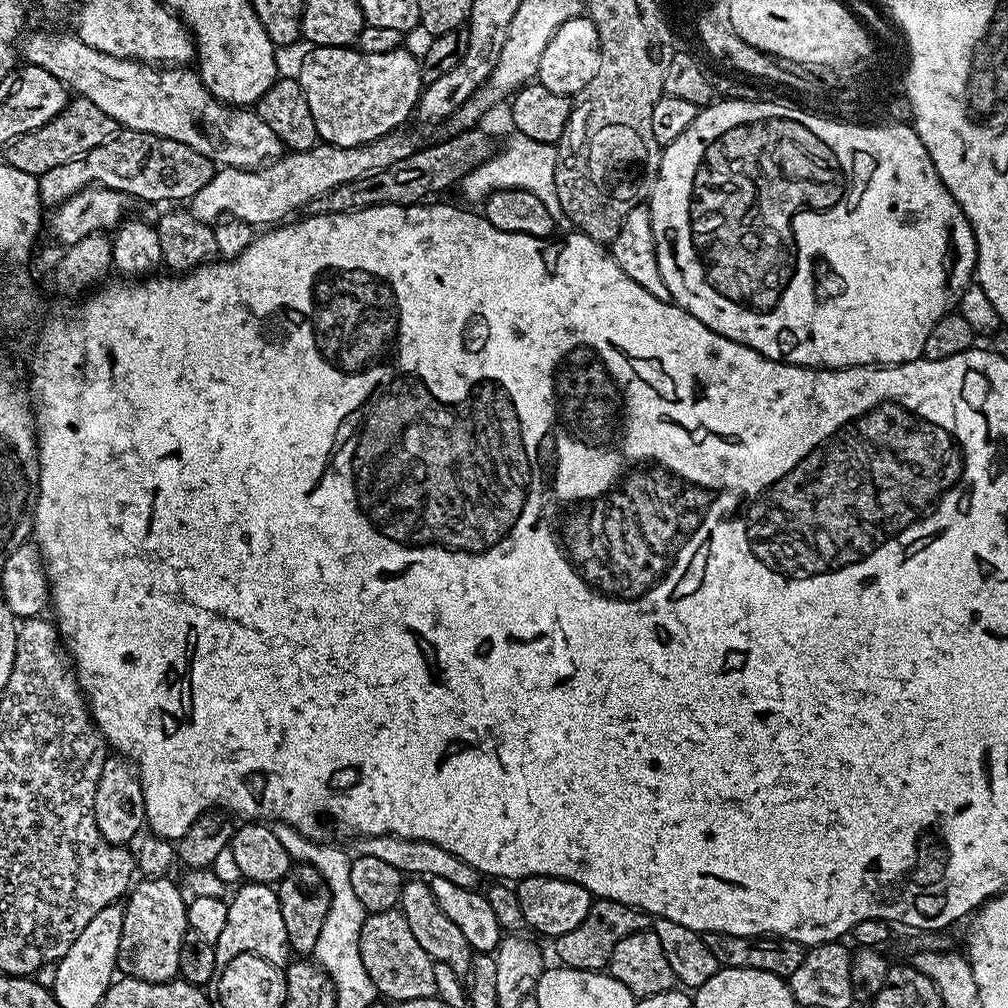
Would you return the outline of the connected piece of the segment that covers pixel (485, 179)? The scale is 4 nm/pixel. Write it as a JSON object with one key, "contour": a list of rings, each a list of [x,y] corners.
{"contour":[[[517,131],[511,135],[504,148],[497,147],[489,160],[465,174],[458,184],[458,190],[472,206],[479,205],[498,190],[526,190],[534,194],[534,198],[542,198],[542,206],[550,210],[557,229],[571,229],[570,218],[566,218],[562,206],[556,201],[556,144],[534,142],[534,138],[526,138],[526,134]]]}

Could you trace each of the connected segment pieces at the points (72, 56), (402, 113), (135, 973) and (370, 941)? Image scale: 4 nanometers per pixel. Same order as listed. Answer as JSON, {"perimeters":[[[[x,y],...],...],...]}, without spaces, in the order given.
{"perimeters":[[[[31,32],[22,40],[23,59],[42,70],[50,70],[50,74],[61,80],[65,88],[79,99],[94,102],[94,106],[110,114],[117,125],[174,138],[174,142],[182,142],[198,150],[198,154],[225,168],[255,170],[285,155],[286,149],[278,134],[262,122],[255,110],[229,106],[216,100],[204,88],[199,72],[191,67],[159,68],[138,60],[102,54],[94,50],[94,46],[86,46],[86,42],[74,34],[51,36],[48,32]]],[[[397,46],[389,52],[362,52],[355,47],[318,48],[313,47],[312,53],[300,64],[298,79],[304,92],[306,102],[310,106],[310,114],[316,123],[316,135],[323,143],[338,146],[358,146],[369,144],[389,135],[401,127],[407,116],[413,115],[416,102],[422,91],[420,78],[421,61],[416,60],[404,49]]],[[[144,878],[141,881],[127,893],[128,904],[123,905],[117,969],[125,976],[155,984],[175,980],[178,976],[178,950],[182,950],[182,938],[190,931],[185,893],[172,878]]],[[[396,908],[366,916],[361,930],[360,946],[362,964],[381,997],[389,996],[393,1002],[399,1002],[437,995],[437,965],[426,954],[426,950],[418,946],[406,918]]]]}

